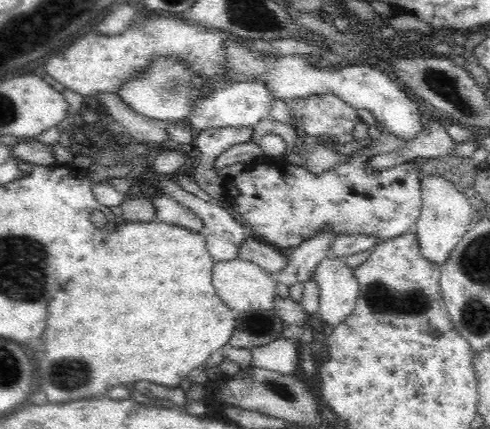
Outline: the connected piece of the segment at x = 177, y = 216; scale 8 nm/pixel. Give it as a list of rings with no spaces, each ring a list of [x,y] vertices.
[[[166,195],[151,197],[152,204],[156,207],[156,218],[160,222],[178,225],[192,229],[194,232],[203,230],[204,221],[192,209]]]

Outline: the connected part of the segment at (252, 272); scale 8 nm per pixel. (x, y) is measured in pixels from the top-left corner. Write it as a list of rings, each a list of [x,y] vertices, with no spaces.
[[[240,258],[215,262],[214,269],[212,269],[212,284],[218,293],[218,297],[230,306],[236,314],[251,310],[274,309],[274,298],[277,296],[276,283],[271,273]]]

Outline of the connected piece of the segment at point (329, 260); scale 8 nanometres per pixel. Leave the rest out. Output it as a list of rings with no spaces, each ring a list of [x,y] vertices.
[[[328,256],[314,272],[318,281],[319,313],[333,327],[346,320],[358,298],[358,281],[352,268],[338,258]]]

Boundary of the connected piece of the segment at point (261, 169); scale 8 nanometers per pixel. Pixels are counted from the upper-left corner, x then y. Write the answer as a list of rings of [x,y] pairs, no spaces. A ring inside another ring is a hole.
[[[264,154],[260,159],[258,159],[256,161],[252,161],[248,166],[246,166],[244,168],[244,170],[240,174],[236,175],[235,177],[230,178],[229,181],[226,181],[226,184],[225,184],[225,186],[226,186],[226,188],[225,188],[225,201],[226,201],[226,203],[228,203],[228,204],[230,204],[230,205],[232,205],[232,206],[234,206],[235,208],[238,209],[238,212],[240,212],[240,214],[247,221],[248,230],[251,232],[251,234],[262,236],[262,238],[265,238],[265,240],[263,240],[262,242],[266,242],[268,245],[272,245],[272,246],[276,247],[277,249],[301,245],[302,242],[304,242],[306,239],[312,238],[312,236],[316,236],[316,234],[318,234],[318,232],[320,232],[322,229],[334,229],[334,231],[336,231],[336,233],[338,233],[338,235],[341,235],[341,234],[372,235],[372,236],[376,237],[376,239],[378,239],[378,240],[392,239],[392,238],[396,238],[397,236],[400,236],[402,234],[406,234],[406,232],[409,232],[409,231],[414,229],[416,221],[418,220],[418,217],[420,216],[420,212],[421,212],[421,204],[422,204],[421,184],[420,184],[420,179],[419,179],[419,172],[417,171],[417,164],[421,163],[422,159],[428,159],[428,158],[417,157],[417,158],[414,158],[413,160],[408,160],[408,162],[402,162],[402,164],[396,164],[394,166],[390,166],[390,168],[382,168],[382,170],[376,170],[375,168],[372,168],[371,166],[369,166],[369,164],[367,164],[367,162],[369,161],[369,158],[370,157],[367,157],[367,156],[354,157],[354,158],[351,158],[349,161],[344,161],[343,163],[336,165],[333,169],[326,171],[322,175],[314,175],[314,173],[312,173],[311,171],[308,171],[308,169],[306,169],[306,165],[303,166],[303,167],[300,167],[300,165],[289,163],[285,159],[284,156],[283,157],[269,157],[268,158],[268,156],[266,154]]]

